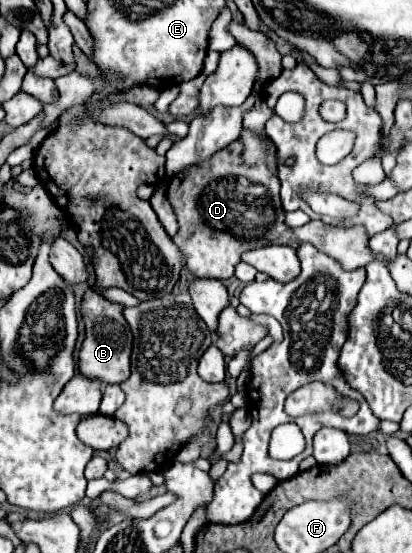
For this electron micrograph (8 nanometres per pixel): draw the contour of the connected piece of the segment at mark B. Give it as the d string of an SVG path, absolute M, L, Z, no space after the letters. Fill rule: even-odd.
M87 290L81 302L81 316L85 322L85 342L79 350L79 372L87 378L99 378L105 384L121 384L129 378L129 356L133 336L121 314L123 306L105 300L99 292Z

